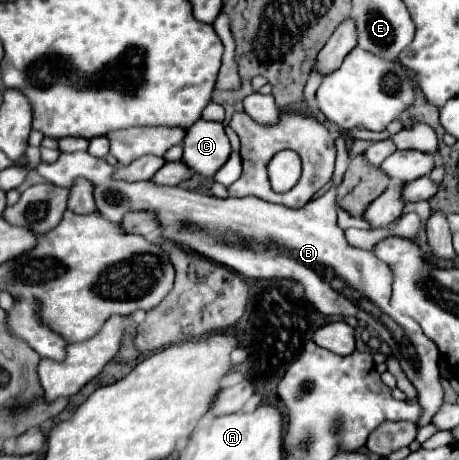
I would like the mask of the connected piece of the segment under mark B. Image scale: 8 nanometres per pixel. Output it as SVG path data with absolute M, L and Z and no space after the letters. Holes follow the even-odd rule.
M75 151L75 153L61 153L57 161L53 163L45 163L39 161L39 165L35 167L35 171L47 179L53 185L59 187L71 187L75 183L75 179L87 179L93 183L93 197L97 203L97 209L101 215L105 215L111 221L121 221L123 215L127 211L135 211L135 209L151 209L157 213L161 225L163 225L163 239L169 239L185 249L191 249L215 263L227 265L231 269L235 269L237 273L245 275L245 277L253 277L253 279L295 279L305 287L305 297L307 301L323 315L343 315L343 317L355 317L359 321L365 321L367 325L371 325L379 337L391 347L391 355L401 363L403 373L407 375L407 379L413 383L413 387L417 389L417 403L421 407L421 417L417 421L419 427L429 425L433 415L441 409L443 401L443 387L439 381L439 351L435 349L435 343L431 339L425 337L425 333L421 333L419 325L415 325L415 321L411 321L411 317L393 311L393 307L389 305L391 299L391 269L387 269L387 265L383 265L383 261L379 261L371 251L363 251L363 249L355 249L347 243L343 231L337 227L337 213L335 213L335 185L321 197L309 201L305 207L301 209L291 209L285 205L273 205L267 203L263 199L257 197L243 197L243 199L219 199L215 195L205 195L199 191L189 191L183 187L165 187L165 185L155 185L153 181L119 181L113 179L117 167L109 165L103 159L91 157L85 151ZM331 277L339 277L345 283L343 291L337 291L331 287Z

